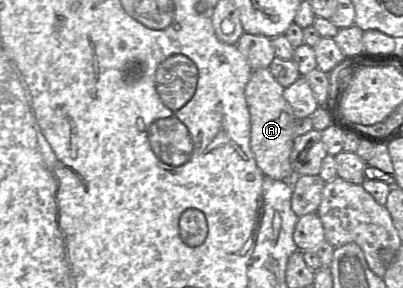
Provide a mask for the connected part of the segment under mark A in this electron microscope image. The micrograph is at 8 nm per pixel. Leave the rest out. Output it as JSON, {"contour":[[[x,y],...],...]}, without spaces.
{"contour":[[[268,68],[253,70],[245,88],[250,113],[250,146],[258,168],[274,180],[290,180],[295,176],[290,154],[295,142],[296,116],[283,96],[282,87]]]}

